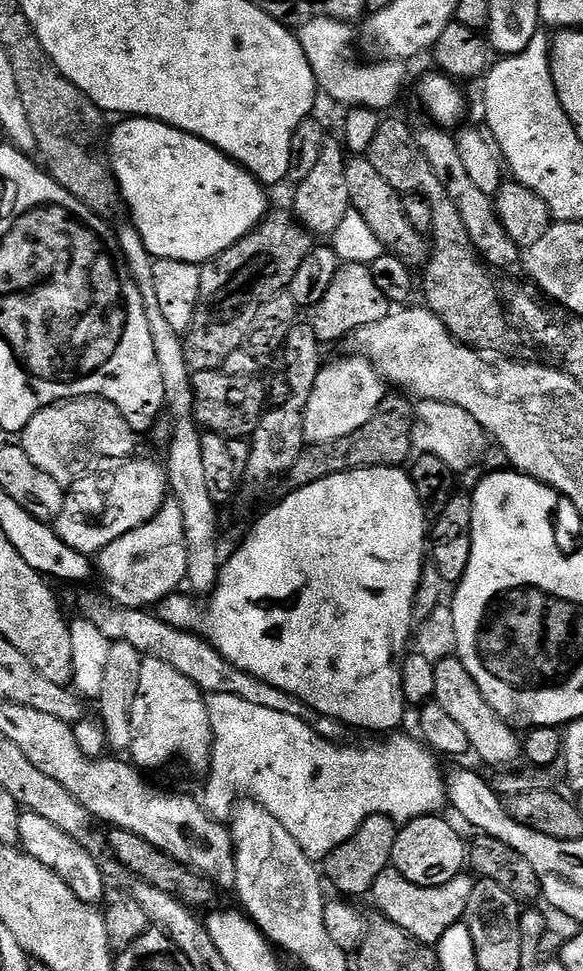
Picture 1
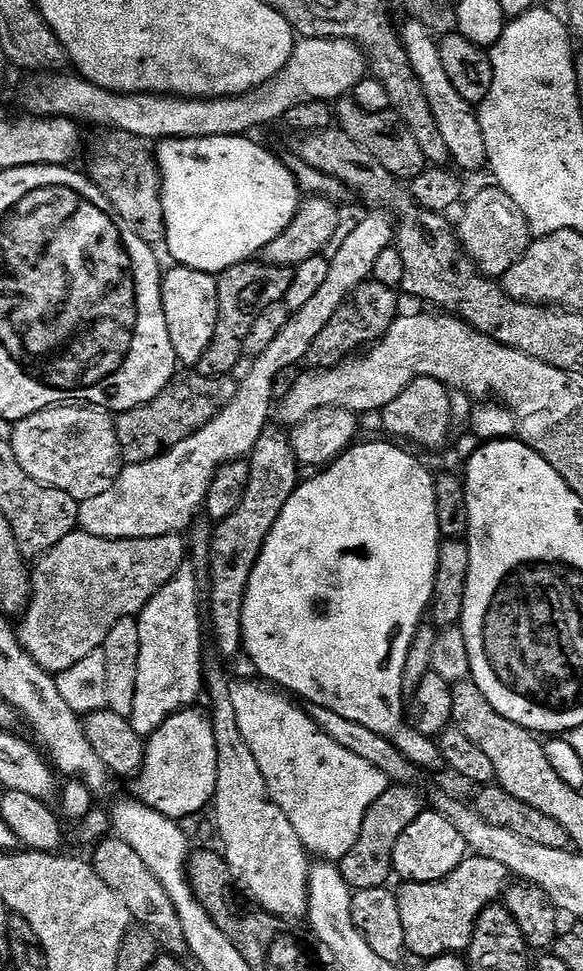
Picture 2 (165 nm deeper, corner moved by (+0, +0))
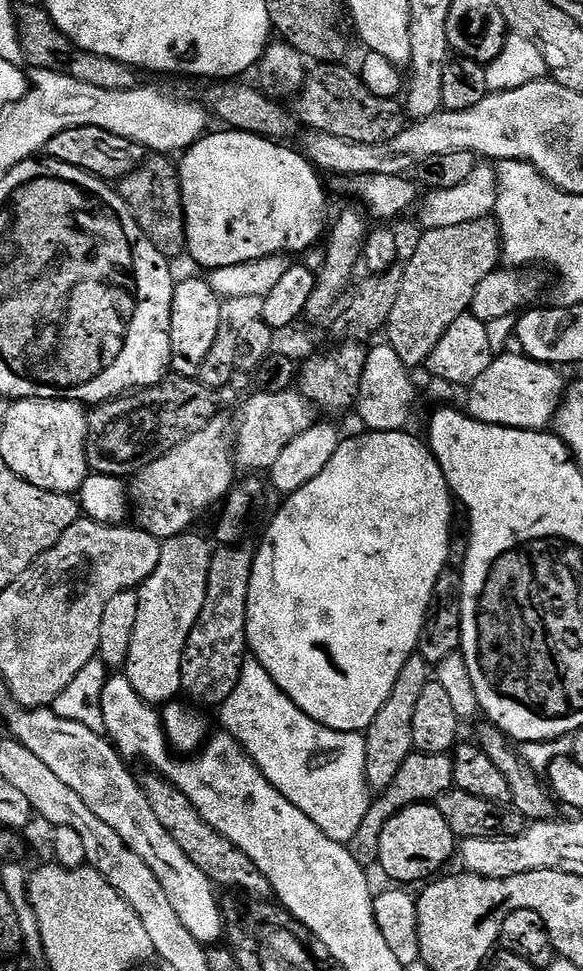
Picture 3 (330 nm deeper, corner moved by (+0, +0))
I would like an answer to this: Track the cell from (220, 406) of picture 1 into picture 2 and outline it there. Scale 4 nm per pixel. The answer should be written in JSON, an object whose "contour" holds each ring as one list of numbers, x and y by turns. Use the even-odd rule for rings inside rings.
{"contour":[[196,370,189,376,177,375,152,401,119,413,115,417,116,445,125,465,150,462,169,448,178,446,190,434,202,430,236,396,237,381,231,375,210,376]]}

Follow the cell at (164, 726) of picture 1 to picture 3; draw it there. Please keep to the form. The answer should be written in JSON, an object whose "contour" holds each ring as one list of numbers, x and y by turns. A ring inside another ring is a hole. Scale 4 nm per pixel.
{"contour":[[185,534,163,541,158,566,138,591,138,616,130,638,126,675,130,686,148,704,164,706,182,692,182,658,190,630,206,602,213,545,200,536]]}

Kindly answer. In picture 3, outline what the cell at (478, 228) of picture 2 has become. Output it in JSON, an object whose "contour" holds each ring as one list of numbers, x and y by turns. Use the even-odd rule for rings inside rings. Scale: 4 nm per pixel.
{"contour":[[495,219,429,228,423,234,425,236,417,242,408,265,402,268,398,302,394,302,394,310,390,310,386,325,387,343,392,345,400,361,412,370,429,359,446,330,469,311,478,282,498,268,498,225]]}

